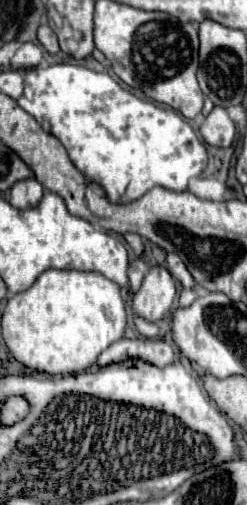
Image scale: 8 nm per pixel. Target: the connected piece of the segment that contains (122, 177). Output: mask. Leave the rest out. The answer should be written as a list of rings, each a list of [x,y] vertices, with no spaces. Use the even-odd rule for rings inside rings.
[[[60,63],[28,69],[24,75],[24,93],[18,97],[18,105],[66,147],[76,169],[96,181],[112,203],[136,201],[156,185],[184,191],[188,179],[198,177],[208,163],[206,149],[198,141],[194,129],[174,109],[162,109],[152,101],[142,101],[132,91],[120,87],[108,73],[96,73],[82,65]]]

